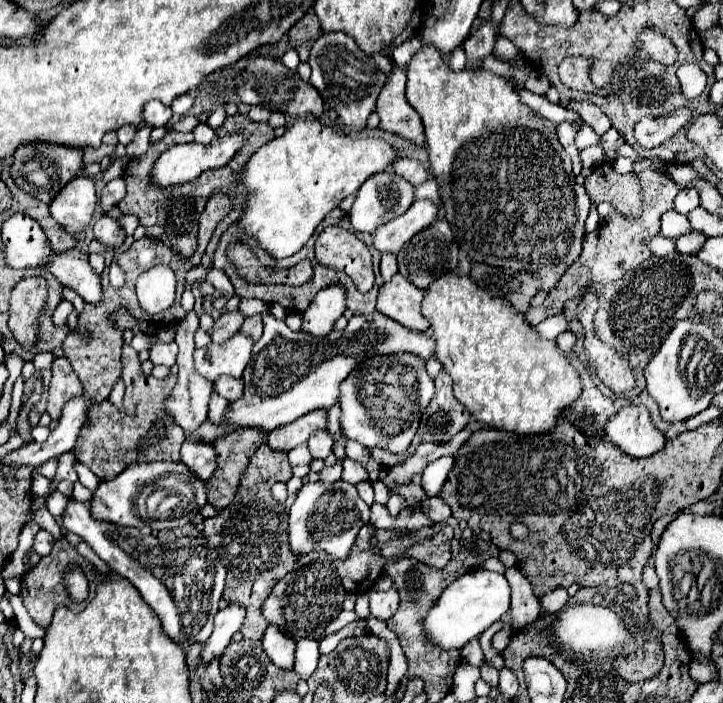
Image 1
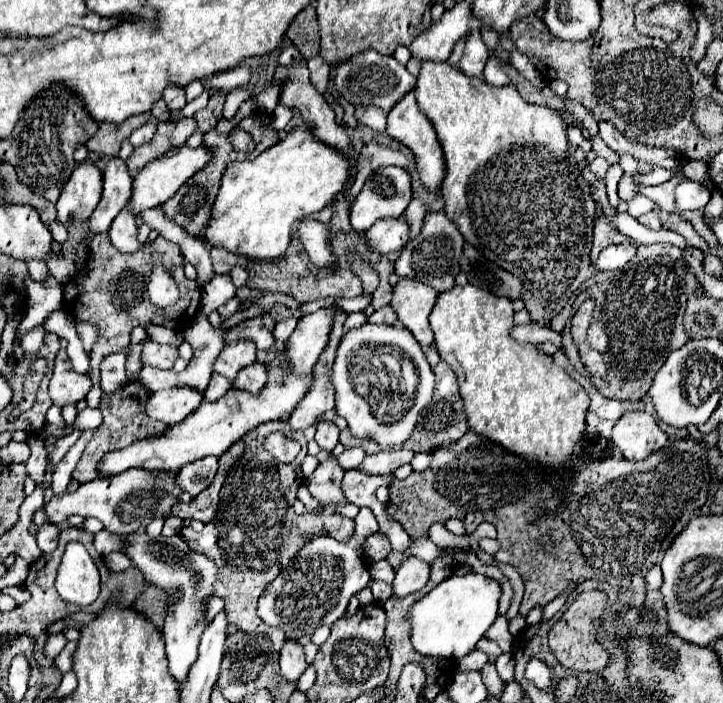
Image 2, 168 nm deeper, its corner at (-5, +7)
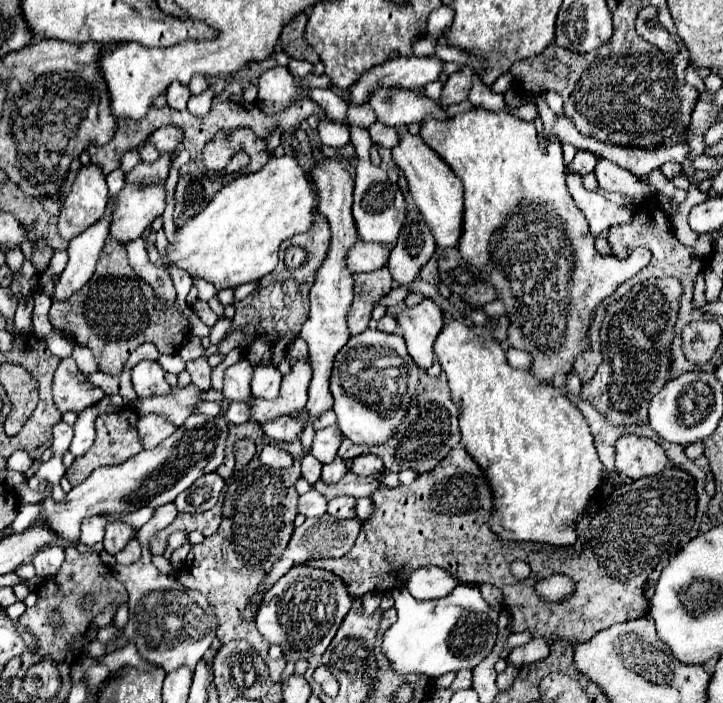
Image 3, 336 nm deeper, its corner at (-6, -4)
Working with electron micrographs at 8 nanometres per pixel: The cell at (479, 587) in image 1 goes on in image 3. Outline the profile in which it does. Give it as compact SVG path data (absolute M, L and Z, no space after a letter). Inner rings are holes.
M460 584L450 596L438 600L416 600L406 588L392 590L396 600L396 622L384 632L382 654L398 676L426 674L438 678L462 668L476 668L494 648L500 612L490 608L478 586Z

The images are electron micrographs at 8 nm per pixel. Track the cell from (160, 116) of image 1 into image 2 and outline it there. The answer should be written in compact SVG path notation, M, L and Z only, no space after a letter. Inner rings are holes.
M167 87L163 93L163 101L167 103L169 111L179 111L185 107L185 91L179 87Z

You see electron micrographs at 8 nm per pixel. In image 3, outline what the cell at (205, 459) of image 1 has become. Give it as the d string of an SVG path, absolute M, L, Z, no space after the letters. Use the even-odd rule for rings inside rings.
M204 474L202 478L198 478L188 490L184 490L174 502L178 506L178 510L182 512L204 512L204 510L212 510L220 498L220 492L224 488L224 480L216 474Z

